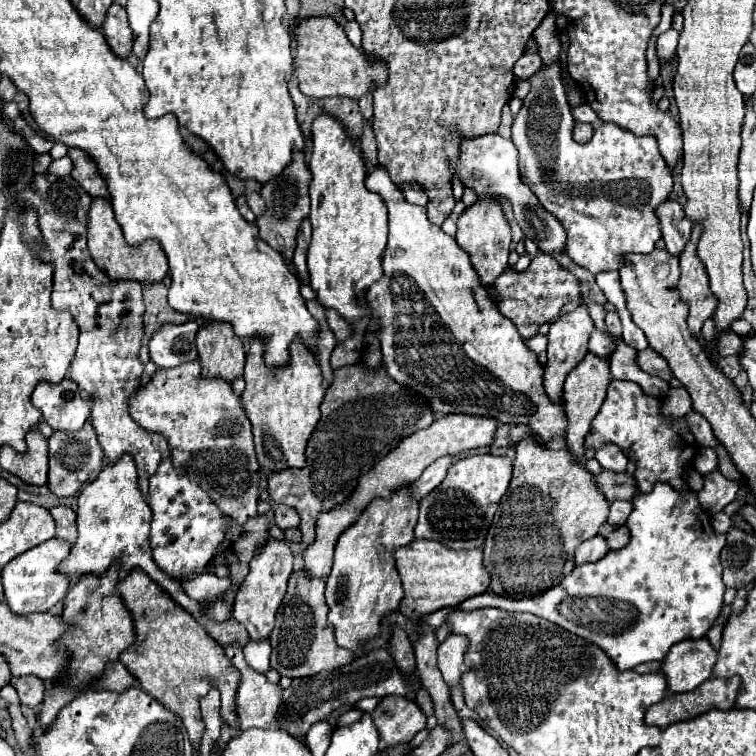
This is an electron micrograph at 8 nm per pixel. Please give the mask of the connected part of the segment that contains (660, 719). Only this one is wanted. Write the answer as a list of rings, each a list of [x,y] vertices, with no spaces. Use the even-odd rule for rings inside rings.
[[[733,676],[727,680],[709,678],[707,682],[703,682],[699,688],[691,692],[685,692],[685,694],[669,692],[661,702],[653,704],[649,712],[645,712],[645,722],[659,728],[667,728],[673,722],[695,718],[713,708],[729,710],[735,706],[739,686],[741,686],[739,676]]]

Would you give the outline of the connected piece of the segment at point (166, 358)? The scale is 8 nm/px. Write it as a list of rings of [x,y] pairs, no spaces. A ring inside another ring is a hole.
[[[189,320],[185,324],[163,324],[149,340],[149,356],[159,368],[175,368],[185,362],[197,360],[197,336],[199,324]]]

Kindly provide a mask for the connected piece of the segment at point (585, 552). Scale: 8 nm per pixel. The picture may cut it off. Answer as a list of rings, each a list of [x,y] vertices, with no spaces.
[[[603,534],[593,536],[591,540],[585,540],[583,544],[579,544],[577,552],[575,552],[575,562],[577,564],[585,564],[585,562],[597,562],[599,558],[603,558],[609,552],[607,540]]]

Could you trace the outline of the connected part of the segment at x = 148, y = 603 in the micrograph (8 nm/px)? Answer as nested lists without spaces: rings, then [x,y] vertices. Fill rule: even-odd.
[[[137,568],[129,576],[125,576],[119,582],[119,592],[133,616],[137,634],[137,642],[129,650],[125,650],[119,660],[139,680],[141,688],[149,696],[153,696],[165,708],[181,716],[195,754],[205,732],[205,724],[199,710],[199,698],[205,696],[211,688],[217,688],[221,692],[221,720],[231,730],[231,734],[237,736],[241,730],[235,708],[235,696],[241,684],[241,672],[233,668],[233,664],[225,656],[225,650],[205,632],[203,626],[195,622],[195,618],[187,610],[175,604],[143,570]]]

